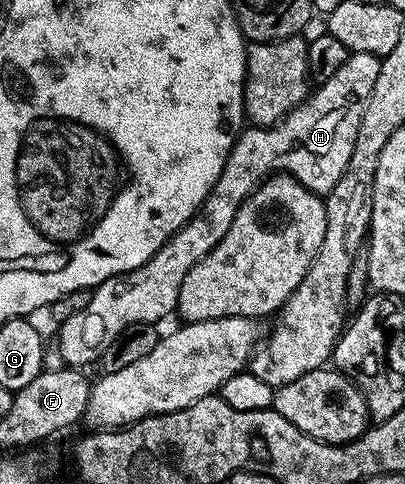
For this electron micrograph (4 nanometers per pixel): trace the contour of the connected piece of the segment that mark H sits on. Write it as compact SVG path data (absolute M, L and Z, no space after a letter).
M351 53L348 61L340 65L340 70L332 77L328 77L328 81L317 84L306 96L306 100L288 112L281 123L272 127L247 126L232 145L232 153L228 153L224 169L212 193L208 193L202 208L148 262L137 267L135 271L117 275L116 278L104 281L99 287L93 288L88 309L84 309L84 313L76 313L76 317L68 317L68 321L60 324L57 328L56 351L61 355L63 364L75 369L86 369L89 363L97 364L108 347L129 326L137 323L157 324L158 319L164 318L165 315L173 316L180 297L180 285L184 285L184 277L188 277L190 270L222 240L228 229L232 229L232 221L240 204L271 175L288 174L314 194L323 197L329 195L336 181L340 181L340 177L348 169L348 157L352 157L352 149L356 145L356 133L360 129L364 109L372 97L372 89L376 85L376 77L380 77L381 68L382 59L379 56L372 53Z

